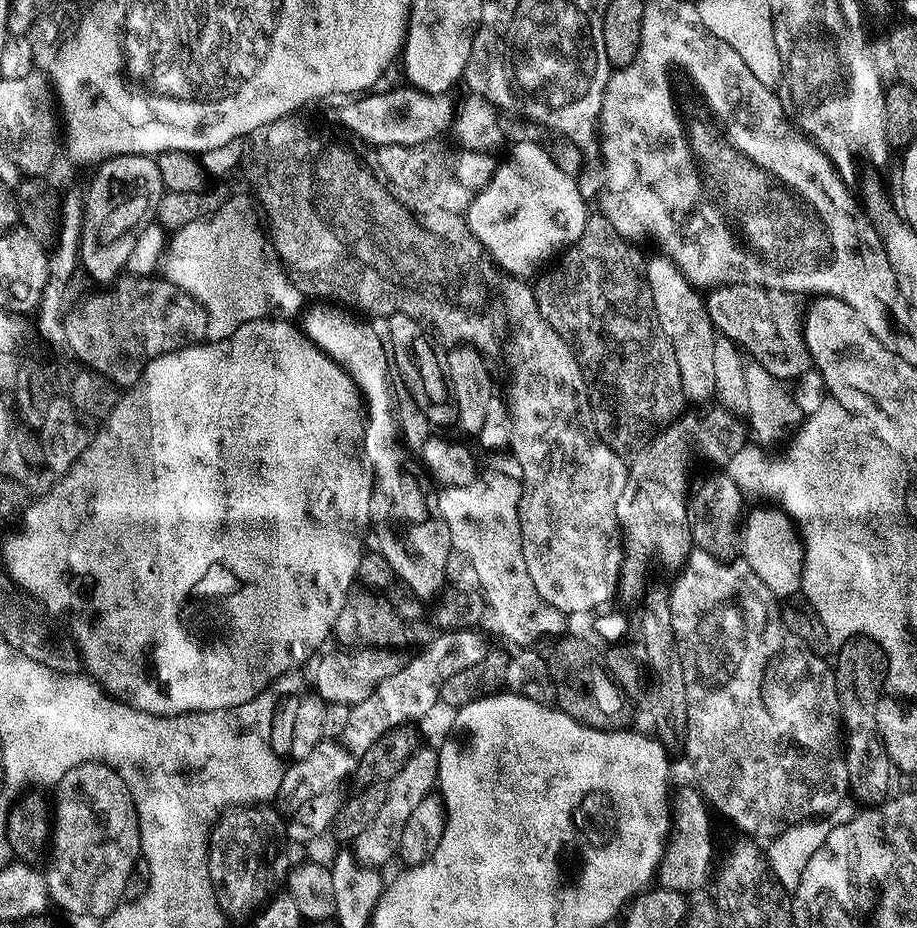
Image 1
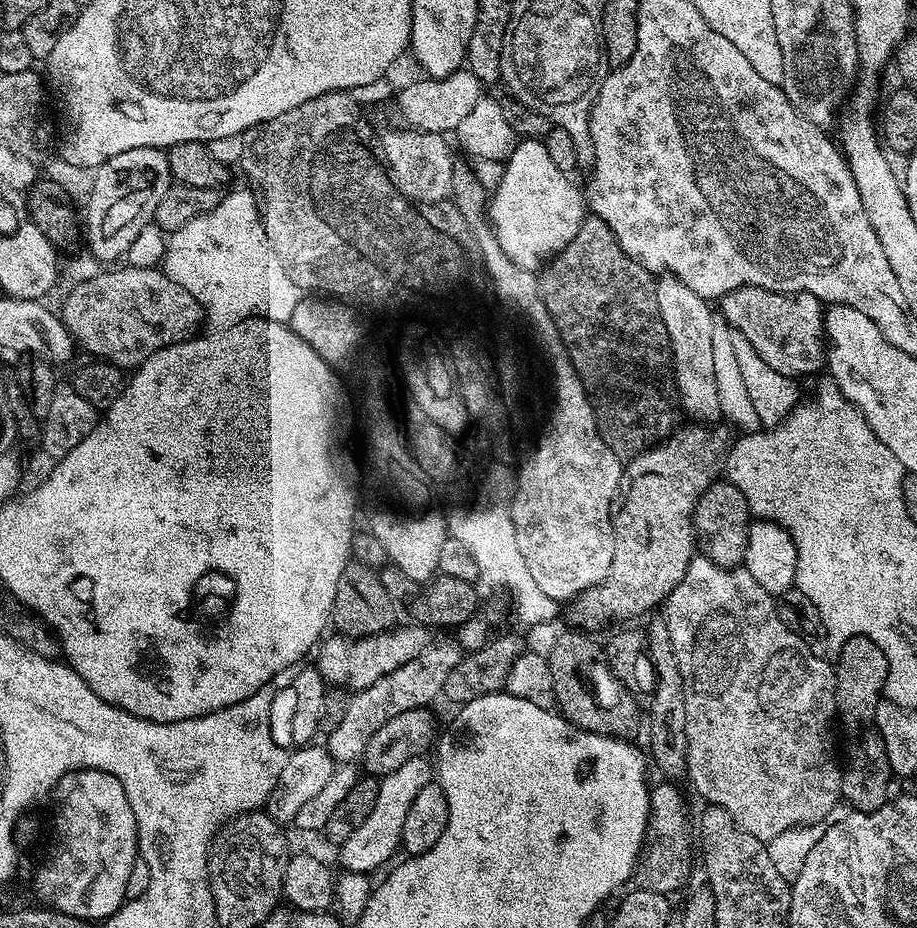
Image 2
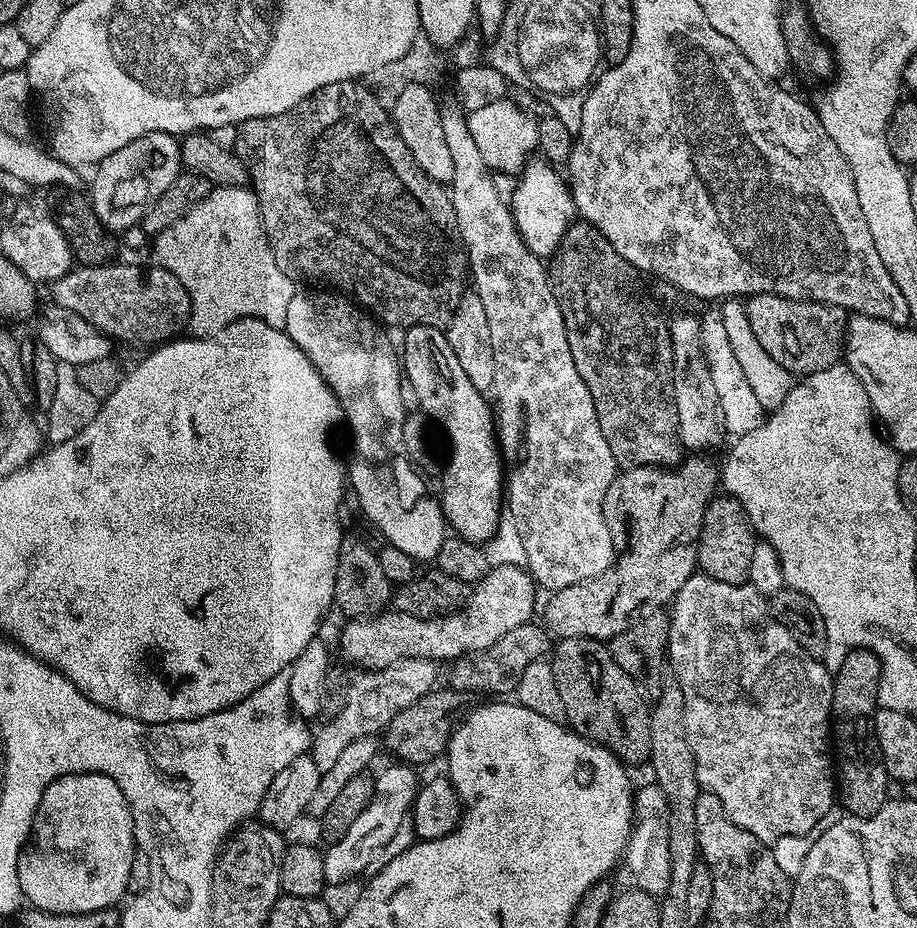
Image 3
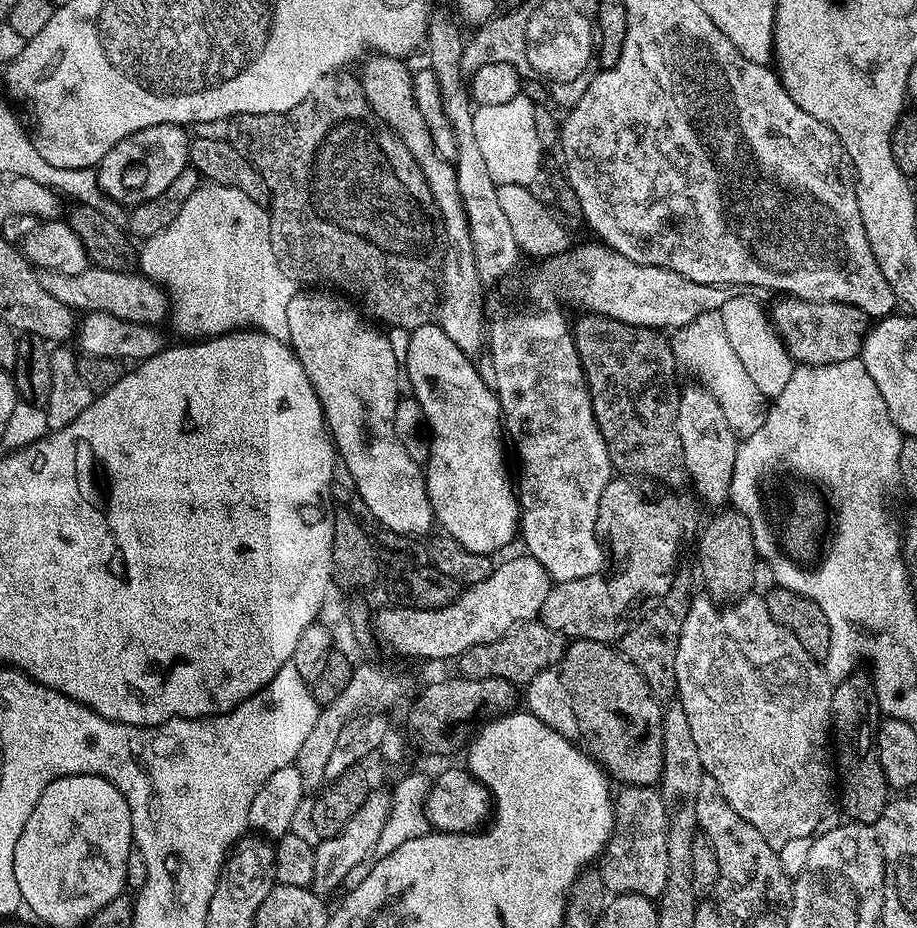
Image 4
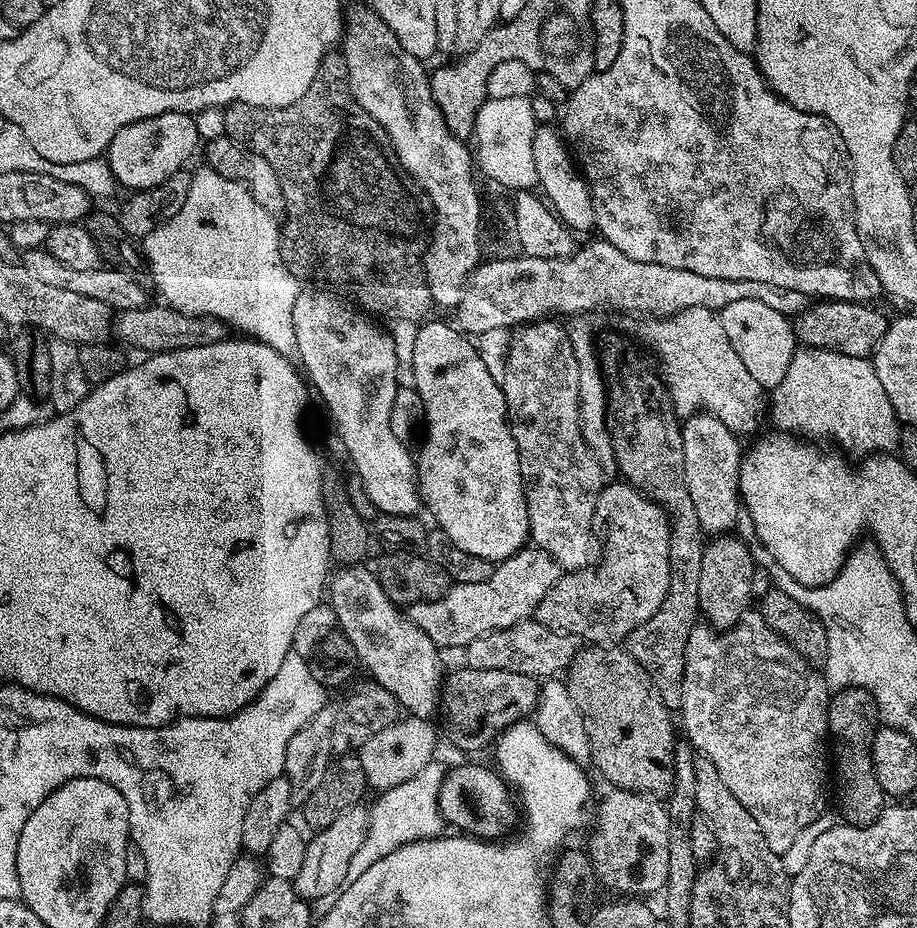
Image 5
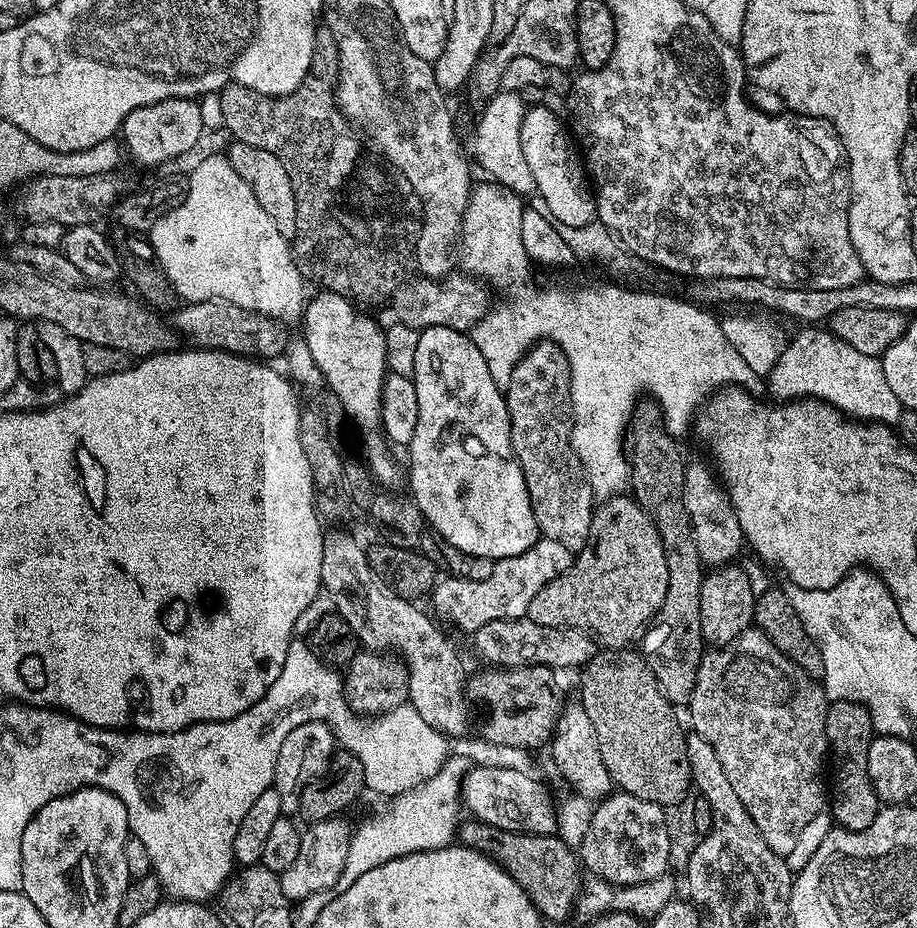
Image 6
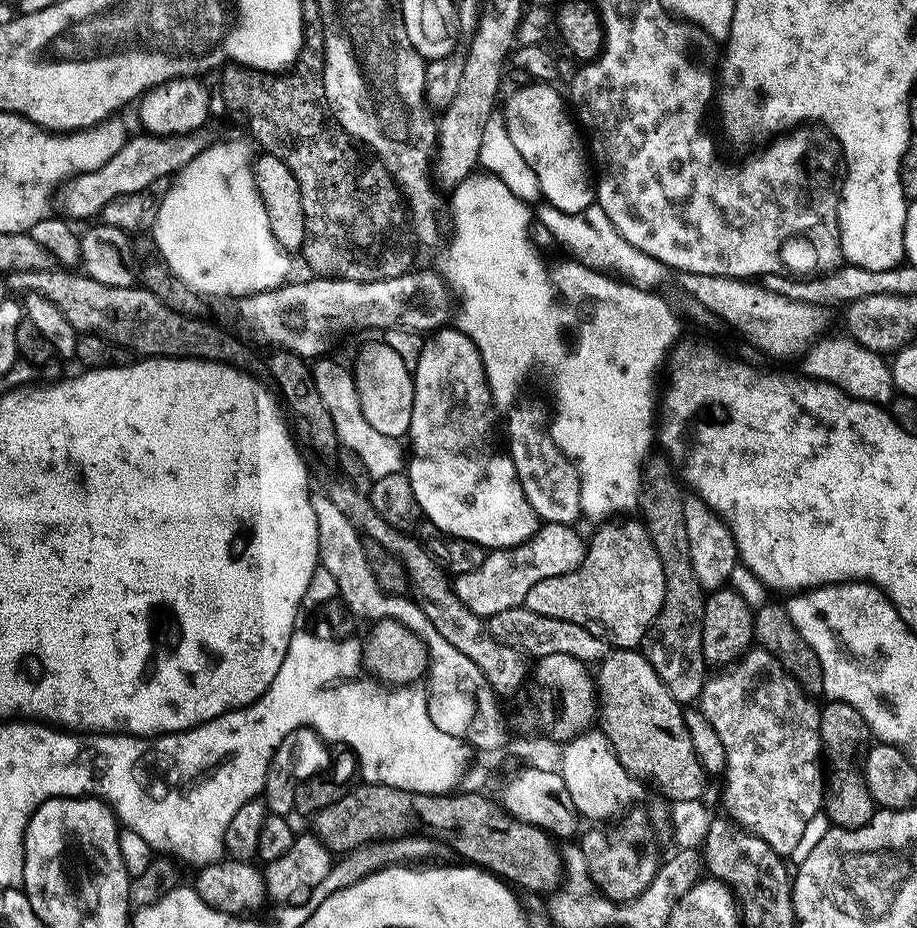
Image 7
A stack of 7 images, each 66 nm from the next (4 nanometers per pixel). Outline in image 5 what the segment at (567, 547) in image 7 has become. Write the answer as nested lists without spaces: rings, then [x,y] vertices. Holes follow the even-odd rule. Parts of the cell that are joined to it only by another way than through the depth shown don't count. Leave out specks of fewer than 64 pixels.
[[[525,546],[510,559],[499,561],[494,574],[490,574],[486,582],[453,583],[445,596],[434,602],[413,604],[406,615],[435,642],[437,648],[460,650],[474,638],[529,619],[535,613],[538,602],[546,598],[546,590],[550,590],[561,575],[560,564],[550,558],[550,554],[535,546]]]

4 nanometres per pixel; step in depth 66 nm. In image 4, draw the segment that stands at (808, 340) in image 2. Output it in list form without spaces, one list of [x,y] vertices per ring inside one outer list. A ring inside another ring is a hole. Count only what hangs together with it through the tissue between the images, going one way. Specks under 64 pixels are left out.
[[[795,298],[777,299],[772,306],[772,327],[776,329],[785,350],[797,365],[846,362],[859,357],[860,349],[864,347],[864,337],[870,327],[870,318],[858,306]]]

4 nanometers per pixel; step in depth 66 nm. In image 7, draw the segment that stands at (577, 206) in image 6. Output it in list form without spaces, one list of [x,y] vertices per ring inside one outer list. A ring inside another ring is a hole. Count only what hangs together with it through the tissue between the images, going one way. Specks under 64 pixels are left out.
[[[528,82],[525,88],[509,94],[508,101],[505,102],[504,109],[502,109],[502,115],[518,154],[522,154],[522,158],[526,158],[526,166],[530,166],[530,170],[534,170],[534,174],[538,174],[541,197],[552,208],[562,210],[566,214],[578,214],[596,203],[596,185],[593,177],[588,177],[590,156],[586,151],[585,141],[578,131],[577,121],[570,115],[570,108],[565,97],[563,100],[559,90],[552,87],[556,86],[548,82]]]

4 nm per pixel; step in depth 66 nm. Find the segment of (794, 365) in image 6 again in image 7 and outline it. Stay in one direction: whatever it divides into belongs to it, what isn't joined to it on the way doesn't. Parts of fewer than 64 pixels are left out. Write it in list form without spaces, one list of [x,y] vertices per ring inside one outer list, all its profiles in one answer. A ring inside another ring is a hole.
[[[847,334],[828,335],[821,335],[808,351],[803,353],[803,375],[811,376],[813,380],[824,380],[828,384],[838,386],[843,392],[850,393],[855,400],[865,400],[881,406],[887,405],[894,396],[892,369],[889,361],[879,352],[866,350]]]

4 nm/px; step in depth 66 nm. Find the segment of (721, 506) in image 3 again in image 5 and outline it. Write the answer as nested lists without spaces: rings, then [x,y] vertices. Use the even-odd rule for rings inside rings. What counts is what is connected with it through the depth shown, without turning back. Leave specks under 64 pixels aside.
[[[724,534],[705,543],[702,574],[698,578],[698,602],[700,616],[709,628],[717,630],[732,628],[740,623],[745,612],[749,611],[751,604],[748,603],[753,603],[754,600],[752,574],[758,568],[758,564],[752,561],[752,556],[753,549],[732,534]]]

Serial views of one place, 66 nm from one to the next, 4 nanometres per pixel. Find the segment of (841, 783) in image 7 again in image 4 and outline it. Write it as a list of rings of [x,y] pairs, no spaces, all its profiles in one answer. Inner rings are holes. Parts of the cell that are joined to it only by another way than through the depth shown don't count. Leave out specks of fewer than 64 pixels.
[[[857,670],[839,681],[832,690],[832,727],[834,737],[834,764],[838,776],[844,779],[844,789],[839,789],[838,800],[844,803],[844,812],[849,821],[857,824],[872,824],[890,803],[890,789],[882,774],[882,766],[876,749],[876,727],[882,713],[878,706],[876,688],[867,671]]]

